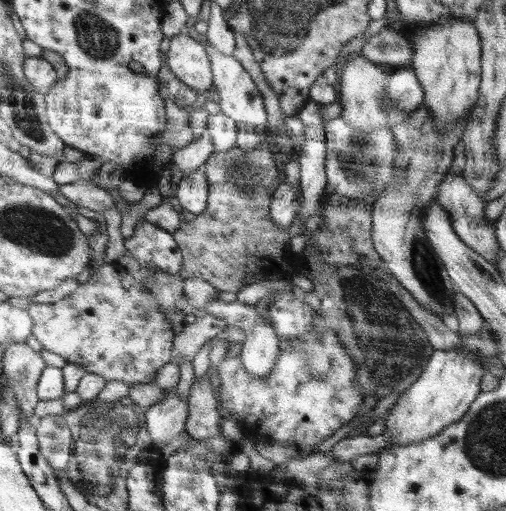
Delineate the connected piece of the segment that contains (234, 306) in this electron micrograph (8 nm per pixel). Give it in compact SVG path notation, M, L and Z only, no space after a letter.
M214 300L214 303L208 305L204 311L206 311L204 312L206 314L209 314L210 311L212 311L215 316L222 318L222 321L224 321L227 326L244 330L246 339L243 342L243 347L239 356L242 365L244 365L244 369L246 369L246 373L248 373L250 377L260 379L268 377L270 373L274 371L274 365L276 365L276 361L278 361L280 349L278 349L278 335L276 335L274 327L272 327L272 321L270 321L271 317L268 315L268 309L267 313L264 313L264 315L258 315L255 305L247 305L238 302L238 300L233 301L232 303Z

